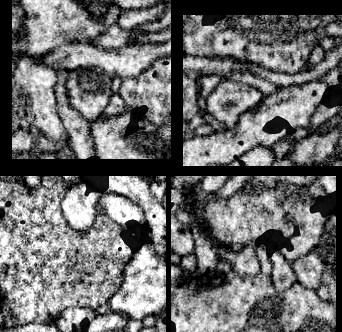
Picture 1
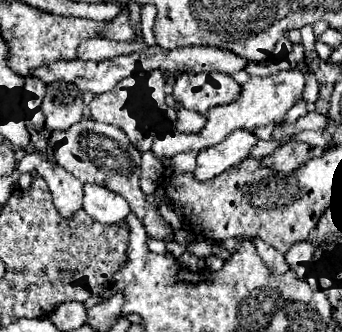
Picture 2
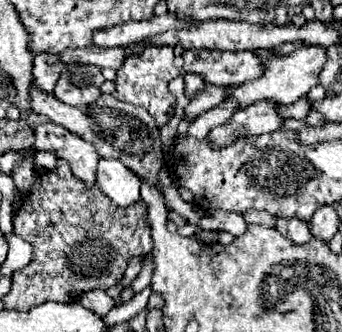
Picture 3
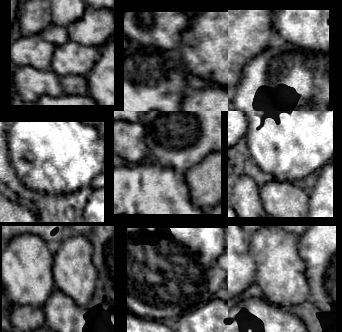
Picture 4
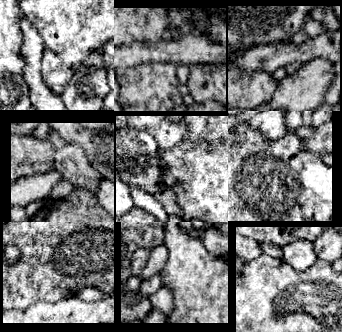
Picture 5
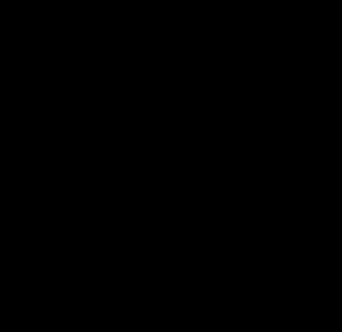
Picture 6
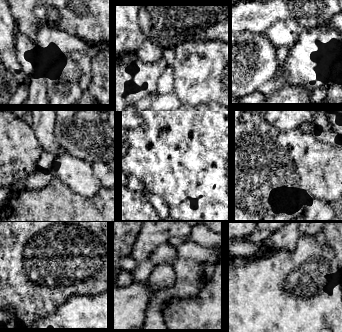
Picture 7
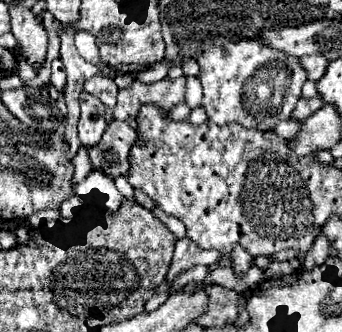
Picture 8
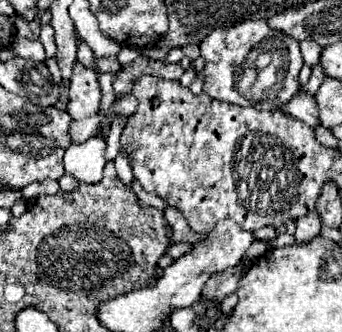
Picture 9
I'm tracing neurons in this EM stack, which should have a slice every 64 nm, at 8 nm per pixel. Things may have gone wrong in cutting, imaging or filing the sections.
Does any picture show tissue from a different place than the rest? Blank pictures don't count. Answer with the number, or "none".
4

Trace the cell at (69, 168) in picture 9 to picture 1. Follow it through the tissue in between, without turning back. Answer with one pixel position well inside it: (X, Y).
(126, 213)

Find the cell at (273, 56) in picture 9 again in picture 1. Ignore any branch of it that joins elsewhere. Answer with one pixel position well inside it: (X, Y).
(229, 99)

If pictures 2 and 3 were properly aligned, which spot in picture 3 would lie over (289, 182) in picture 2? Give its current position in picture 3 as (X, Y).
(304, 162)

